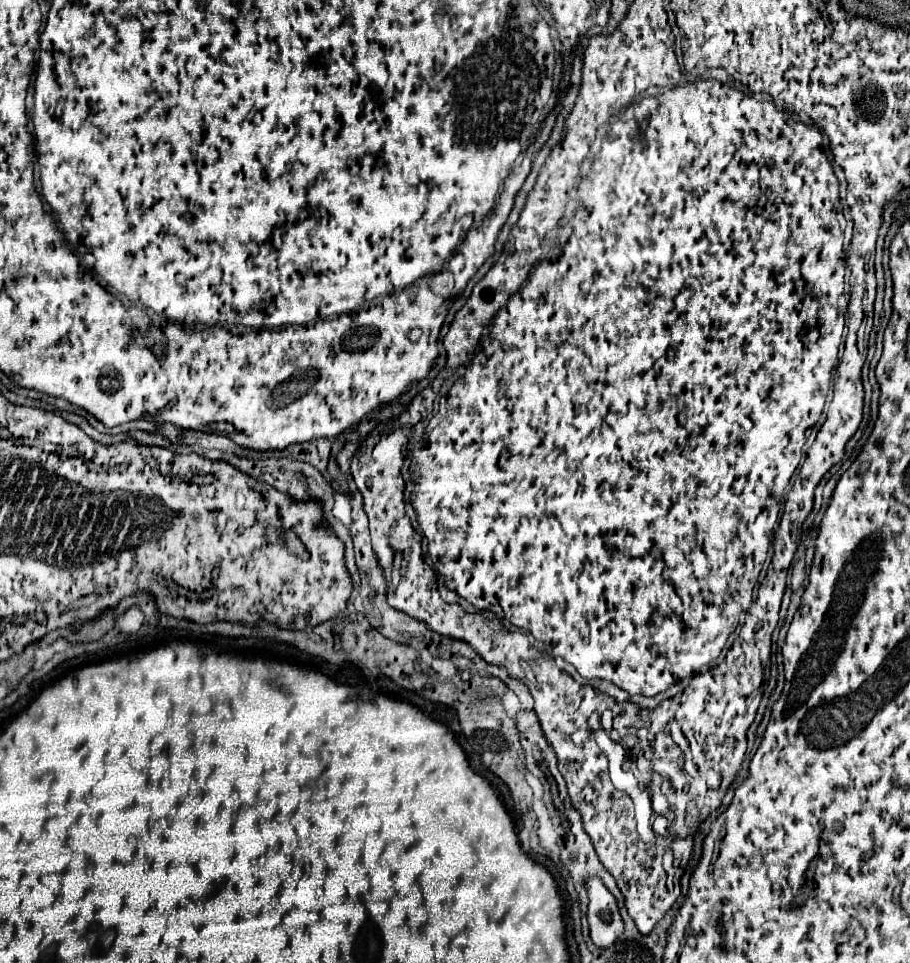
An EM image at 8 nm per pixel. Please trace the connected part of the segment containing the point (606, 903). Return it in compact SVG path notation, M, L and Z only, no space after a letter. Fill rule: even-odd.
M589 877L587 887L587 921L589 935L597 947L611 947L623 933L623 919L617 909L617 901L599 877Z

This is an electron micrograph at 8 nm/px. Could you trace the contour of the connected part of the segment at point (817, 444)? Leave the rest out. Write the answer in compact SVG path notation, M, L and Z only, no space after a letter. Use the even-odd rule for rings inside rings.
M846 349L837 366L837 381L833 391L833 399L827 409L827 419L817 431L817 437L809 451L845 451L845 441L855 433L863 419L863 385L861 379L865 360L857 351ZM857 377L857 379L855 379ZM837 437L837 439L831 439Z

